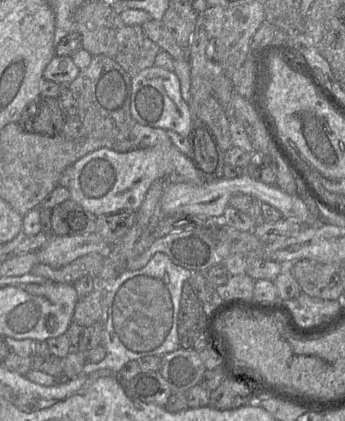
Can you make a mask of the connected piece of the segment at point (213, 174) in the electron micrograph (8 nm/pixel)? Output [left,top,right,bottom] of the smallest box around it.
[187,116,224,182]

